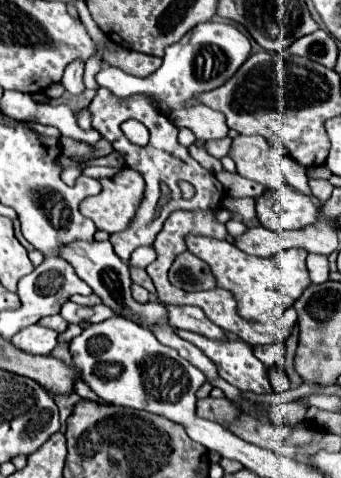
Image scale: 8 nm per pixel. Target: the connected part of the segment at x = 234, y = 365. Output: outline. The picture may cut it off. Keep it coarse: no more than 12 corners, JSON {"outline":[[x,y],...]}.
{"outline":[[177,330],[219,376],[243,392],[271,394],[265,364],[239,340]]}

